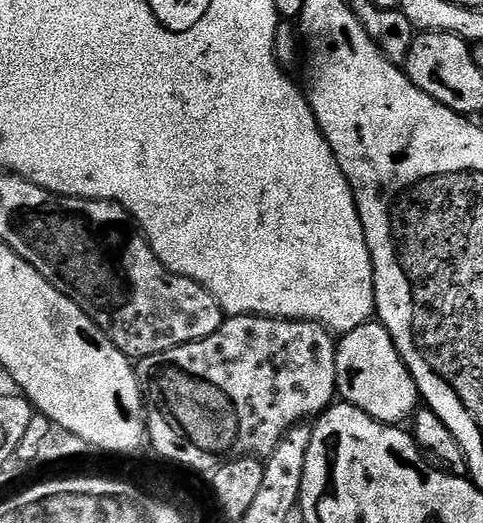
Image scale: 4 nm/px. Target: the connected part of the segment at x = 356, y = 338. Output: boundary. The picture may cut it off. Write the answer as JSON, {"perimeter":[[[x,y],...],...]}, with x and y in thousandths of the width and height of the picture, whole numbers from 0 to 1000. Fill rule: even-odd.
{"perimeter":[[[787,616],[743,623],[698,650],[694,715],[698,757],[785,807],[830,815],[865,786],[863,732],[834,692],[810,639]]]}

